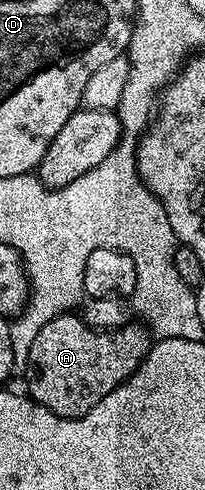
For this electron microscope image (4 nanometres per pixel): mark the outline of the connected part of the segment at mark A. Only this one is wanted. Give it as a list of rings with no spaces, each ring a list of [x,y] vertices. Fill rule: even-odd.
[[[74,312],[63,313],[57,319],[49,319],[45,327],[41,327],[37,339],[33,339],[33,347],[29,347],[27,356],[27,389],[31,400],[41,407],[53,411],[58,417],[83,417],[90,409],[97,407],[109,391],[113,391],[120,381],[128,381],[139,370],[139,364],[153,344],[152,334],[142,323],[128,323],[114,331],[90,329],[83,322],[82,316]]]

